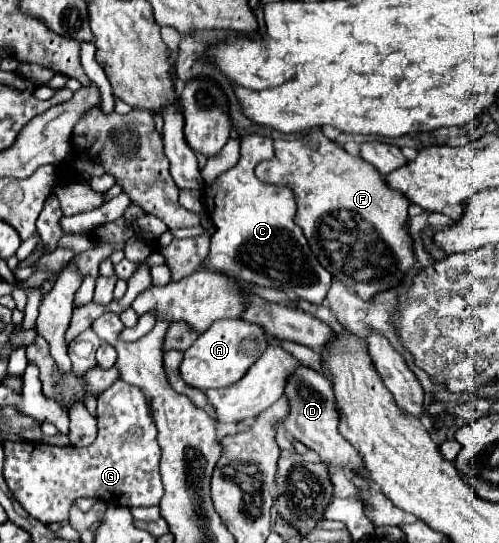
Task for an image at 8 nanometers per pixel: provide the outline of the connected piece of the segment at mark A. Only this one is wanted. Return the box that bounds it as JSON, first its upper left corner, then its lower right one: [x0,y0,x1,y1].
[179,319,267,391]

